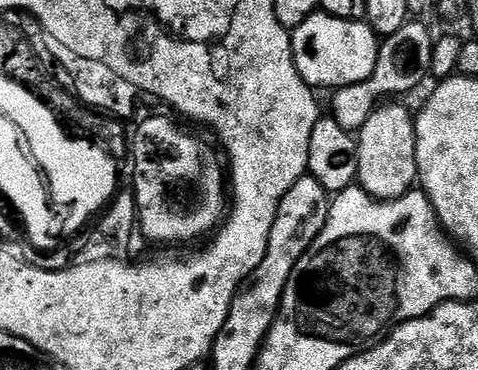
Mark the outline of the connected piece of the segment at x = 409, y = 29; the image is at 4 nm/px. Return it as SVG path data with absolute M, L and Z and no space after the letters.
M408 21L396 33L387 36L379 46L376 69L373 76L356 85L342 87L333 92L333 118L345 131L357 133L364 125L364 121L371 116L381 102L380 97L402 97L404 93L414 90L431 72L432 53L435 40L429 29L422 23Z

